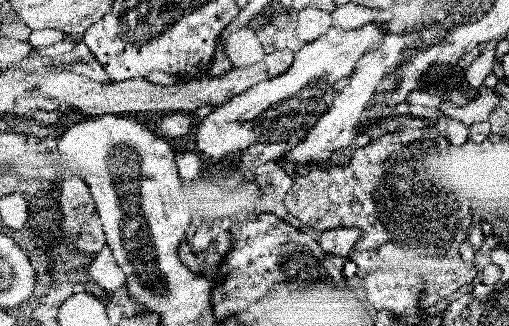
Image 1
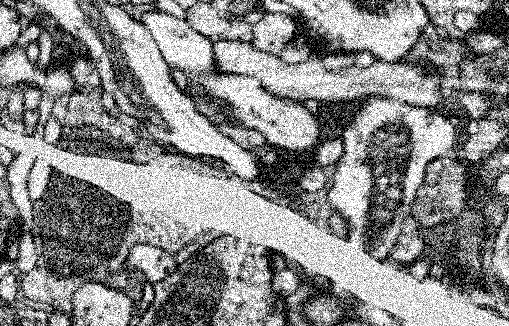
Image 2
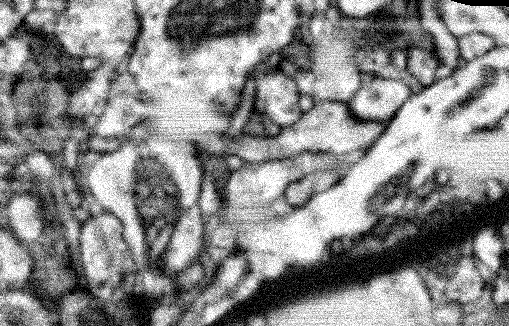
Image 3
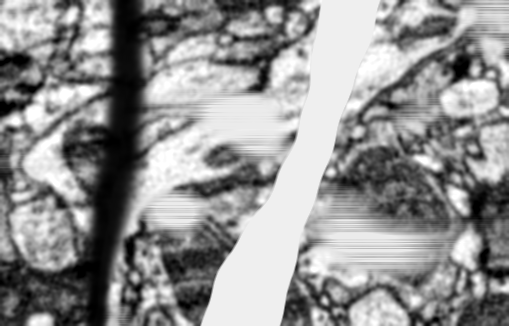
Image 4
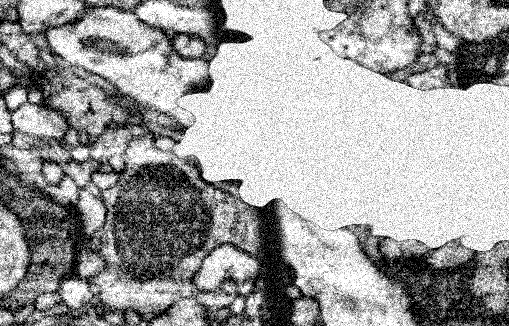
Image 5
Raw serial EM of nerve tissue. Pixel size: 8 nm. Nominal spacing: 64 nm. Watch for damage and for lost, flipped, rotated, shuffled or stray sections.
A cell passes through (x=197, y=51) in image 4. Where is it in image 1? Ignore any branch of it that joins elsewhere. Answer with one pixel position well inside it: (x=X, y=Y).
(x=312, y=24)

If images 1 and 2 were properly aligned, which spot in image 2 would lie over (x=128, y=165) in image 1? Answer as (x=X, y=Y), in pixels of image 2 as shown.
(x=385, y=153)

